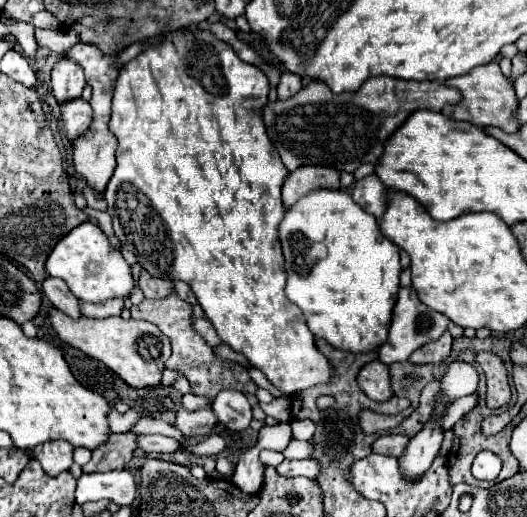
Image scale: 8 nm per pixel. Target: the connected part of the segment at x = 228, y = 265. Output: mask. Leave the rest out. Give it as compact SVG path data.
M179 27L179 29L167 31L159 45L147 43L143 47L143 53L139 53L135 59L131 59L119 69L119 75L115 81L109 129L119 141L117 167L103 197L107 201L107 213L113 219L115 237L123 241L123 247L129 249L137 257L139 265L155 277L163 277L169 281L175 281L175 279L185 281L193 289L199 305L203 307L207 319L217 329L219 337L237 353L243 353L251 361L251 365L263 371L277 389L281 389L287 395L293 395L295 391L309 389L319 383L327 383L331 377L331 363L325 359L323 353L317 351L315 337L309 331L299 307L285 297L285 267L283 267L283 253L281 253L281 241L279 241L277 231L285 215L285 207L281 201L281 185L285 177L289 175L289 171L283 165L277 149L273 147L267 135L265 123L263 123L263 107L267 105L267 95L269 95L269 83L263 71L241 61L231 49L231 45L217 39L209 29Z

